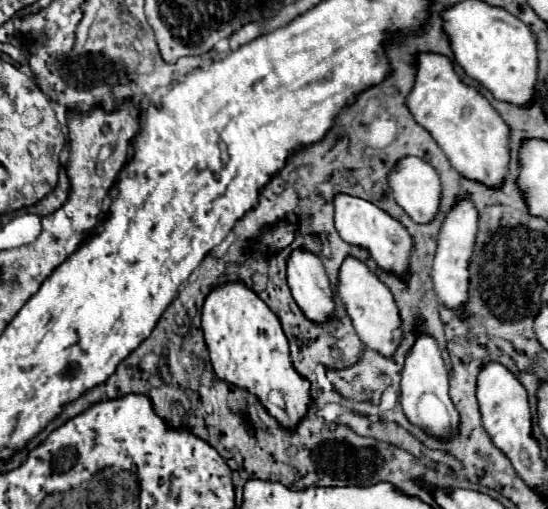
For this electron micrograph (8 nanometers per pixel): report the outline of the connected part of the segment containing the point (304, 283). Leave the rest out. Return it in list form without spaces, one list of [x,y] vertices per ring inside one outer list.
[[[305,249],[291,251],[287,261],[287,283],[293,299],[311,321],[333,319],[333,291],[321,259]]]

